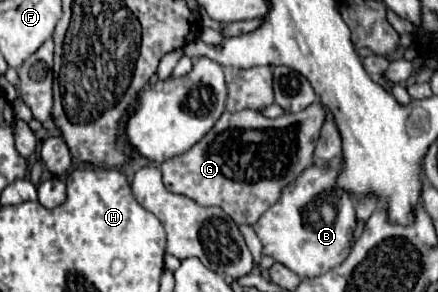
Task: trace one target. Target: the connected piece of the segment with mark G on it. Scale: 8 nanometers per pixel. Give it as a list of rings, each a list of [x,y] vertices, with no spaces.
[[[319,101],[309,105],[305,111],[283,113],[277,119],[267,119],[253,109],[237,113],[225,111],[219,117],[219,121],[211,127],[207,137],[199,141],[199,145],[193,145],[187,153],[161,163],[163,183],[171,193],[185,195],[197,201],[199,205],[221,207],[235,223],[253,225],[279,199],[281,189],[313,163],[313,149],[315,141],[319,139],[323,121],[325,121],[325,105],[321,105]]]

